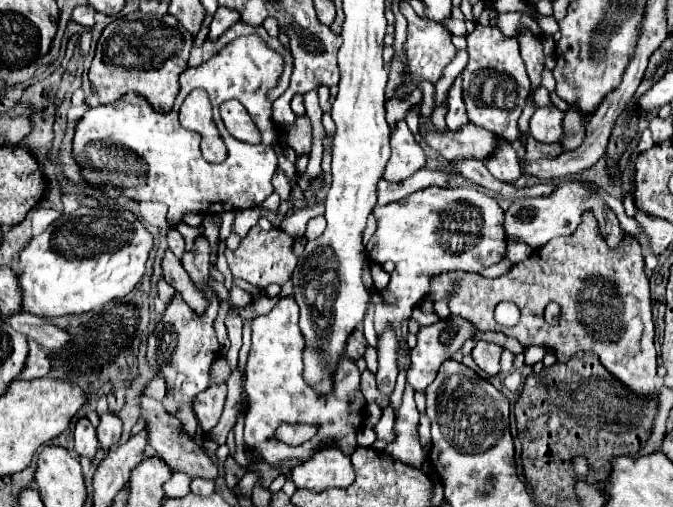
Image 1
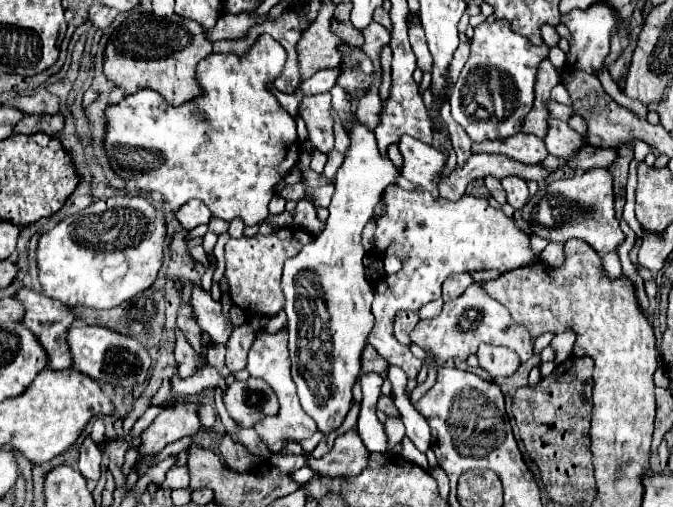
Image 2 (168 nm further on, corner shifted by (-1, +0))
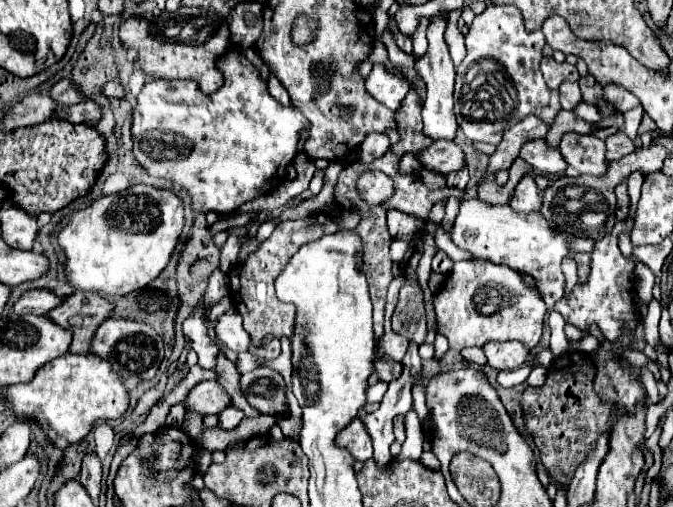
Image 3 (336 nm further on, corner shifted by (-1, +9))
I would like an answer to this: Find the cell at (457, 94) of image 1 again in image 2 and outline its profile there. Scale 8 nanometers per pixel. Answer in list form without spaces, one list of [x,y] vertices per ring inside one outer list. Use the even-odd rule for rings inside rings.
[[[441,108],[441,120],[445,122],[445,126],[451,134],[451,144],[457,154],[457,166],[463,166],[471,158],[471,140],[465,134],[465,130],[461,130],[461,126],[451,118],[449,108]]]

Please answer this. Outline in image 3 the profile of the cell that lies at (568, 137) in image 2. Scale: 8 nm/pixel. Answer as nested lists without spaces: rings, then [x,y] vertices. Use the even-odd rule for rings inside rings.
[[[565,133],[561,137],[559,151],[563,159],[575,167],[579,173],[591,173],[601,175],[605,173],[605,143],[593,135],[581,135],[581,133]]]

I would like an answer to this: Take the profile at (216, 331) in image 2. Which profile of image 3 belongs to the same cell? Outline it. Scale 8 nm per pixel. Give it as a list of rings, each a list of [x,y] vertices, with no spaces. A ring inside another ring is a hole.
[[[229,309],[215,321],[215,333],[235,353],[247,351],[249,347],[249,333],[243,329],[241,315],[235,309]]]

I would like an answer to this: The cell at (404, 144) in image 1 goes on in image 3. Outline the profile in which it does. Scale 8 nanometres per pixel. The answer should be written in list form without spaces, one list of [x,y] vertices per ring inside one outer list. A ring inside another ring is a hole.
[[[435,141],[417,153],[421,167],[429,167],[439,173],[451,173],[465,165],[465,155],[455,141]]]

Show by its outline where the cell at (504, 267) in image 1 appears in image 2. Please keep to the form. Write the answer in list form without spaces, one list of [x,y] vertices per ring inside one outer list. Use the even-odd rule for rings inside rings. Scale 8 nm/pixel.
[[[469,272],[449,276],[443,284],[443,300],[449,302],[449,300],[457,298],[472,282],[473,279]]]

